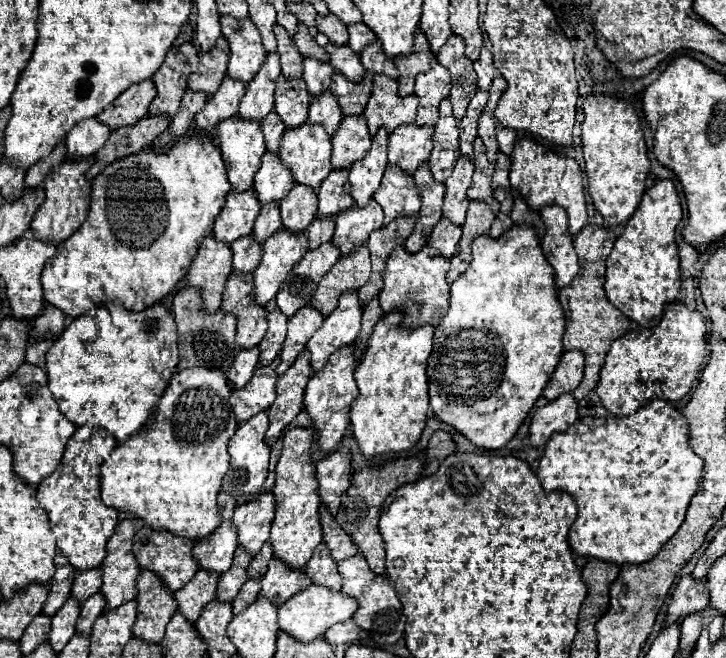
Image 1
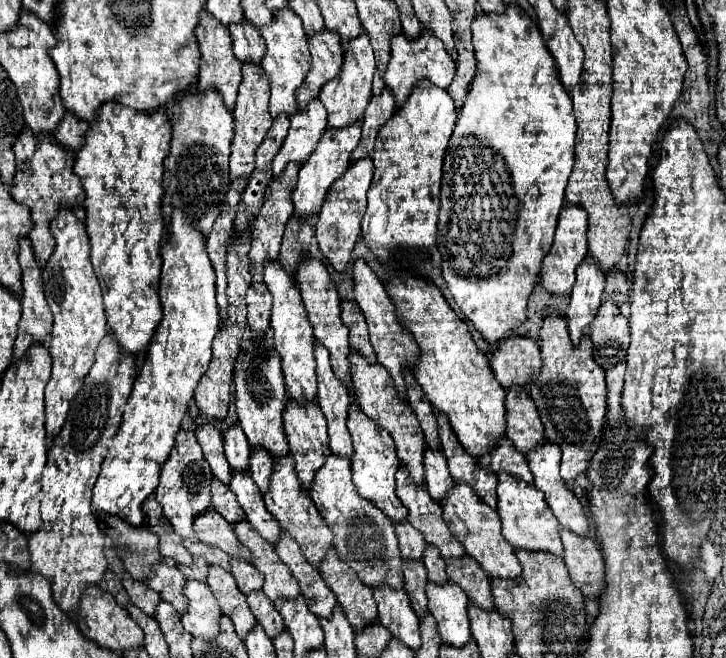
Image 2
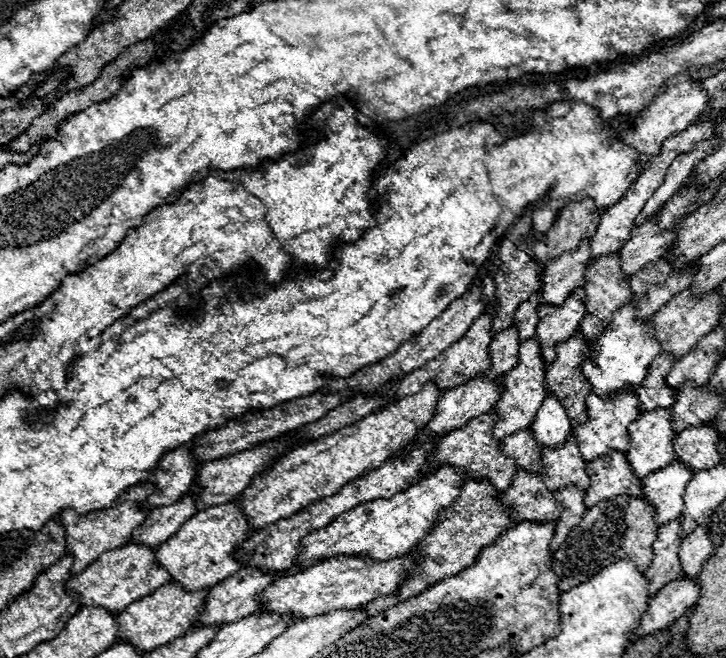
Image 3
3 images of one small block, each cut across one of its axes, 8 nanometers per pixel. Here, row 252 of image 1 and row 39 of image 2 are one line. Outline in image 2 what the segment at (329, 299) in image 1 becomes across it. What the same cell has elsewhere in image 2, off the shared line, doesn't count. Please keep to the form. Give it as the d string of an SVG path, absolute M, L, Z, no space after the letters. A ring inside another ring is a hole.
M362 32L360 36L352 38L348 42L348 46L344 48L344 62L342 62L340 74L336 78L332 78L330 82L326 82L320 90L318 98L328 110L328 128L342 128L342 126L354 124L356 120L364 118L364 108L366 108L366 102L370 100L370 94L372 94L374 70L376 70L374 52L372 52L368 34Z

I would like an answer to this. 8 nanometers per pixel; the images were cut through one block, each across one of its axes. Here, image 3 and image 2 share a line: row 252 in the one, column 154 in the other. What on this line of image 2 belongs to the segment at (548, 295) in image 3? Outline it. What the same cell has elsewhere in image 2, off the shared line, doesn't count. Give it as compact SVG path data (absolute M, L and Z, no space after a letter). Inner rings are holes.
M160 558L160 562L154 564L152 576L146 582L152 590L156 590L160 594L162 600L170 602L178 610L178 614L182 614L182 610L186 610L186 596L182 594L182 586L184 586L186 578L182 576L182 572L174 564L174 560Z

